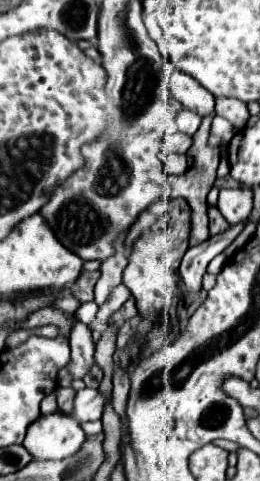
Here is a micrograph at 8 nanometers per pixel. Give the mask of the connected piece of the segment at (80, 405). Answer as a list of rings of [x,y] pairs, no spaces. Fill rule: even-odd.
[[[84,388],[84,390],[80,390],[80,392],[76,394],[72,416],[74,416],[78,422],[100,420],[106,402],[108,402],[108,398],[106,398],[104,394],[100,394],[98,388]]]

